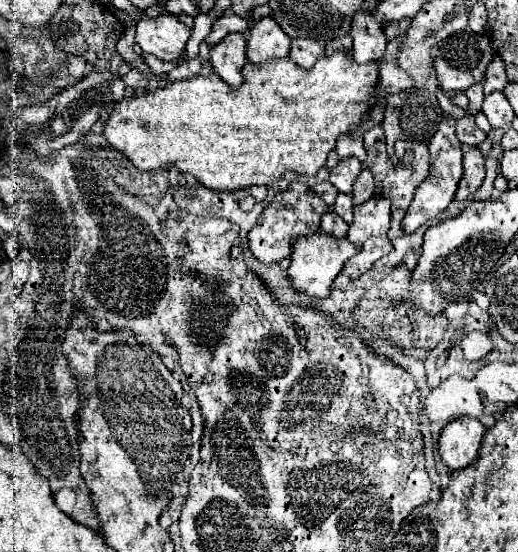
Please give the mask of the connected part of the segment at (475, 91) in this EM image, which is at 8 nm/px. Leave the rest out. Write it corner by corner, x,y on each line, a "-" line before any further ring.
479,82
479,84
475,84
475,86
469,86
469,88
465,90
465,96
469,98
469,108
467,108
467,112
469,112
469,114
477,114
477,112
481,110
481,104
483,104
483,98
485,98
485,94
483,94
483,82

